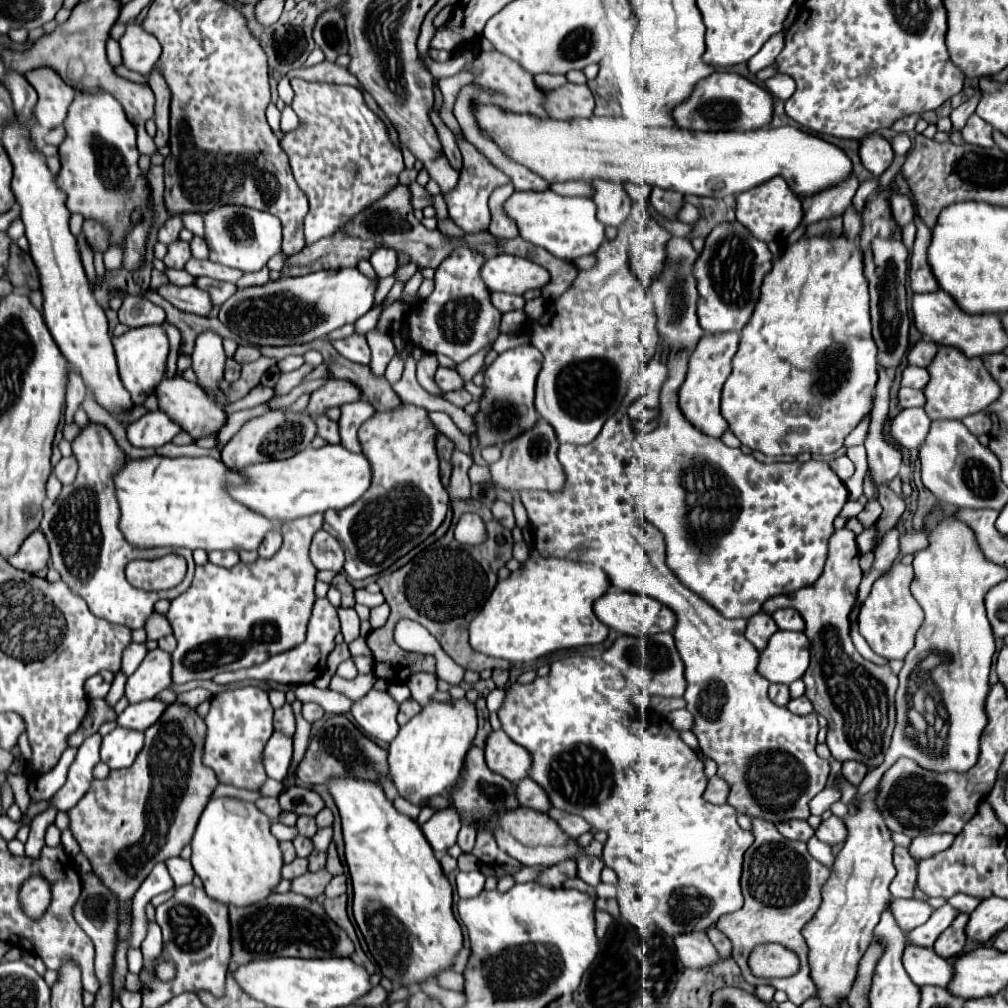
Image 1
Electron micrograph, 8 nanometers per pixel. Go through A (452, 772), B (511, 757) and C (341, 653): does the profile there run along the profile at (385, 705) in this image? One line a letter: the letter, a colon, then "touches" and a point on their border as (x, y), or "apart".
A: touches (395, 735)
B: apart
C: apart

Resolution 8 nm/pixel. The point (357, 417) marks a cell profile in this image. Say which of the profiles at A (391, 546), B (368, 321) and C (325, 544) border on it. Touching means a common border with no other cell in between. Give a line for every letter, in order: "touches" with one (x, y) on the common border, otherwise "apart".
A: touches (358, 430)
B: apart
C: apart

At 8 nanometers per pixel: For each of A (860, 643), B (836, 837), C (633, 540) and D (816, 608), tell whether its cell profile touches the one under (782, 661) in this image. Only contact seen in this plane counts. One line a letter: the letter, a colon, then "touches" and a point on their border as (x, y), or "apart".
A: apart
B: apart
C: touches (757, 669)
D: touches (809, 653)

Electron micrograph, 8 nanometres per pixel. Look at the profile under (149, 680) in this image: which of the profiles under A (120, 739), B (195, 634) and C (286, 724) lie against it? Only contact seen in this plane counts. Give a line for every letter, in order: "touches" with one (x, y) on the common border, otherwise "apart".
A: apart
B: touches (170, 668)
C: apart

